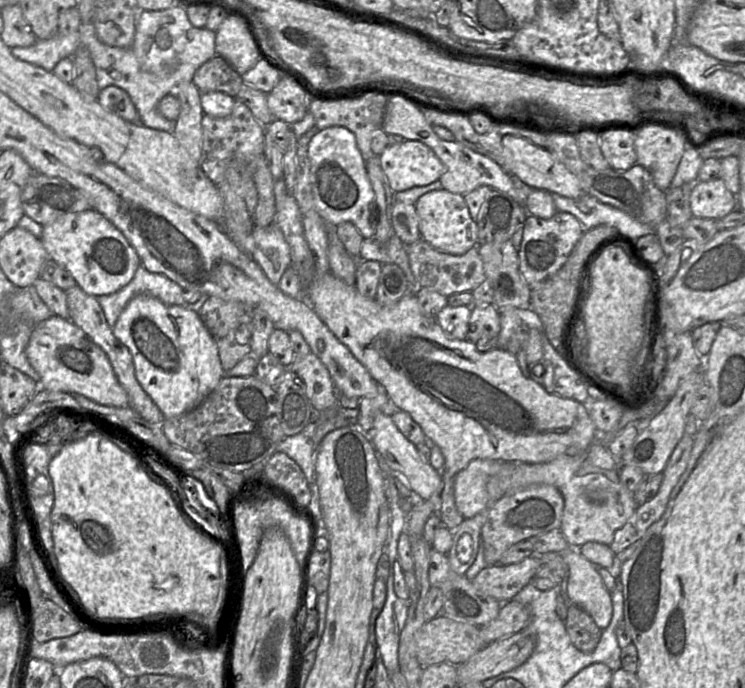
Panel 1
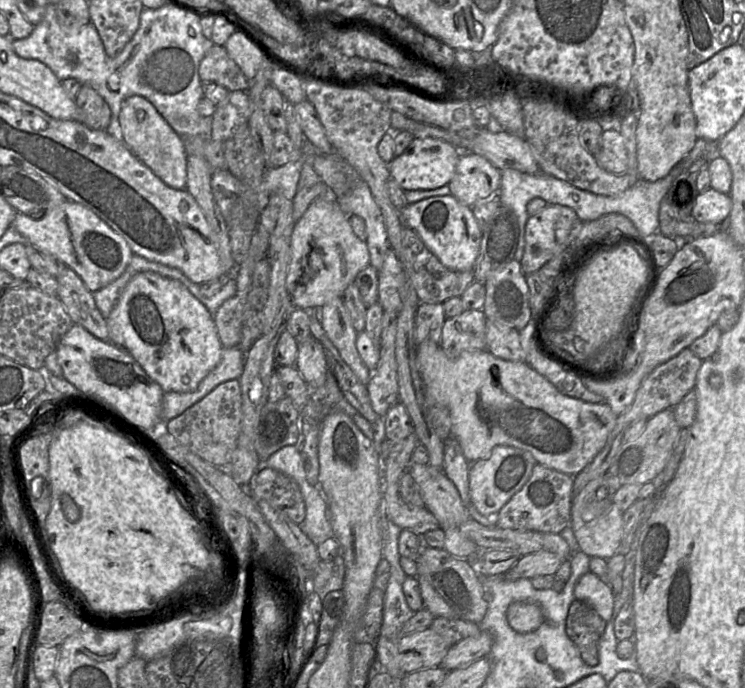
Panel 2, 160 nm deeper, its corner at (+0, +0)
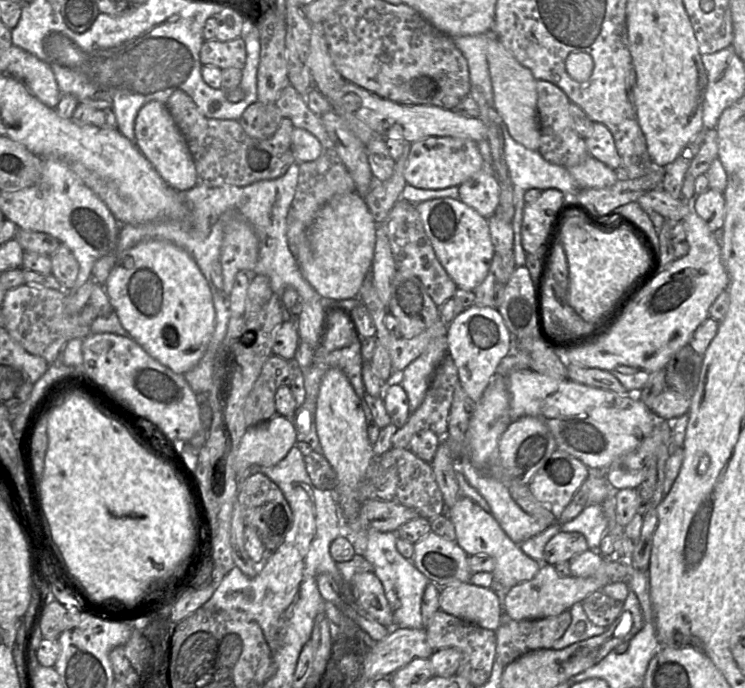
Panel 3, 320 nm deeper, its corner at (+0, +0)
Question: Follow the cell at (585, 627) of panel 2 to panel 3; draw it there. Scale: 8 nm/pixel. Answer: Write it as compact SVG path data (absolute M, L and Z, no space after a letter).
M599 590L582 600L581 605L593 624L608 627L619 616L623 602L613 599Z

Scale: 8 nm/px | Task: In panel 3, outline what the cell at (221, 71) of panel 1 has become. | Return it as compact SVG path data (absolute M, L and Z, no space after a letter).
M242 37L221 42L217 39L207 40L200 50L202 65L214 65L220 69L243 69L246 62L246 48Z

